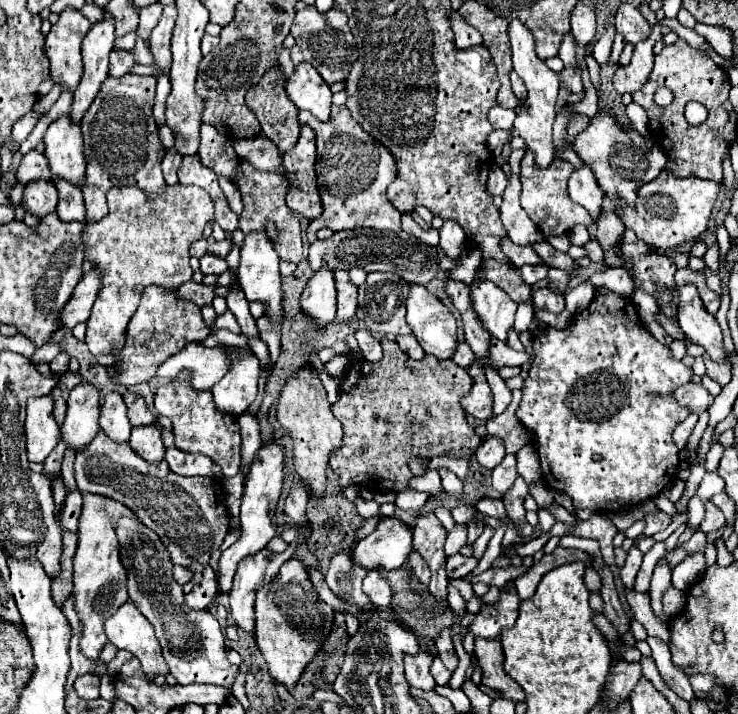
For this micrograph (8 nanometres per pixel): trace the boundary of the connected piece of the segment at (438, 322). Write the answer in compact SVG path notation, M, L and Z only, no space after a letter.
M411 285L409 299L407 299L407 323L413 329L419 345L423 347L425 353L435 355L439 361L451 359L451 355L455 353L455 345L457 345L457 325L455 325L455 317L423 285Z

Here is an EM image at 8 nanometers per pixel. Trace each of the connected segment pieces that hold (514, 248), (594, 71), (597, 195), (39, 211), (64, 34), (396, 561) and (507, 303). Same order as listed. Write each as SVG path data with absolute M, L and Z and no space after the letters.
M505 237L501 241L501 249L505 253L505 257L515 265L515 267L523 267L523 265L537 265L539 255L531 249L531 245L517 245L513 243L509 237Z
M590 44L585 47L585 61L587 61L587 67L589 67L589 75L591 75L591 81L593 81L593 87L597 89L599 93L599 63L593 59L590 55L591 46Z
M585 165L583 169L575 169L573 175L569 177L569 197L579 203L581 207L585 207L591 217L593 223L597 223L601 211L603 211L603 189L599 189L593 171Z
M31 181L23 191L23 209L35 217L45 217L55 211L57 189L51 181Z
M63 9L59 21L45 37L45 55L49 59L49 75L55 85L73 91L83 75L81 41L91 23L77 9Z
M383 517L375 531L353 547L351 557L367 571L391 571L403 565L411 553L411 541L411 529L403 521Z
M475 279L471 283L471 301L489 333L501 341L507 339L507 331L513 327L517 303L495 283Z

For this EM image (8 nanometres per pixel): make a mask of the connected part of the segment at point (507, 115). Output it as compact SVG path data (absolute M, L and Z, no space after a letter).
M495 105L495 107L489 109L487 117L489 117L493 129L511 129L517 115L515 115L513 109L503 109L501 105Z

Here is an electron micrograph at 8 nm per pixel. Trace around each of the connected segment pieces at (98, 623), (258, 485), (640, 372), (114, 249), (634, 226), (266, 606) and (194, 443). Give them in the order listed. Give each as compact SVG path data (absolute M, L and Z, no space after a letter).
M81 493L83 495L83 509L79 517L79 545L73 559L75 573L73 573L73 595L75 595L75 609L79 615L79 621L83 623L83 637L79 641L81 651L85 657L95 659L99 657L99 651L107 643L107 635L103 629L103 623L107 617L111 617L127 599L127 571L123 569L121 561L121 545L115 533L115 525L121 517L135 517L131 509L123 507L123 503L95 495L95 493Z
M265 443L257 455L255 461L251 463L251 471L245 479L245 489L243 489L243 503L241 503L241 535L239 539L221 553L219 559L219 573L217 573L217 585L221 593L229 593L233 585L233 577L237 573L239 561L245 557L255 555L261 551L271 537L277 533L277 525L273 531L273 519L275 519L275 507L281 495L281 485L283 485L283 447L277 443Z
M597 287L597 293L595 293L595 299L591 301L591 305L587 309L575 313L573 323L567 329L547 327L541 333L533 335L533 359L535 361L531 363L529 377L525 379L525 385L523 385L523 399L519 403L517 417L533 435L533 443L535 443L537 455L541 459L543 481L551 489L567 493L577 509L589 509L589 511L609 511L611 509L611 513L617 513L617 511L629 509L631 505L641 503L643 499L657 497L667 485L671 485L675 481L677 471L679 471L679 449L677 449L677 445L673 441L673 431L691 411L687 407L679 407L679 403L675 403L671 399L671 393L679 385L689 383L693 371L691 371L691 367L683 365L681 361L671 359L669 349L665 345L661 345L643 327L643 323L641 323L641 319L637 315L637 309L635 309L635 305L633 305L633 301L629 297L621 297L621 295L613 293L613 291L609 291L607 287Z
M167 185L161 195L149 197L139 187L117 187L107 193L109 213L97 223L85 223L83 245L85 261L93 261L103 273L101 289L95 299L91 317L87 319L87 347L93 355L111 353L113 347L121 347L125 341L125 327L133 313L137 311L141 291L147 285L163 285L167 289L177 289L179 285L193 279L193 269L189 265L189 247L193 241L201 239L205 225L213 219L211 197L195 185Z
M663 169L659 177L655 177L655 181L639 187L639 199L635 201L635 205L619 205L617 215L623 225L635 231L635 235L647 245L655 249L671 249L685 241L695 241L707 229L707 221L717 193L719 183L715 181L699 177L679 179Z
M289 559L283 563L279 577L257 591L255 599L255 641L263 653L269 673L277 683L293 689L301 671L325 643L325 633L331 631L333 609L319 599L307 571L299 561Z
M181 371L175 381L161 385L155 393L155 409L173 421L173 435L175 445L187 453L203 453L213 459L223 471L225 477L233 477L239 471L241 457L241 437L239 437L239 423L237 417L219 413L213 405L213 397L209 391L195 391L191 389L191 373Z

